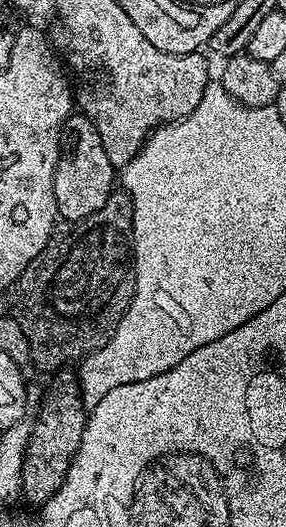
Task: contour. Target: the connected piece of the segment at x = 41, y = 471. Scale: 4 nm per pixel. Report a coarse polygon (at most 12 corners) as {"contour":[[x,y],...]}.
{"contour":[[70,369],[39,406],[23,453],[22,497],[61,488],[88,411]]}

